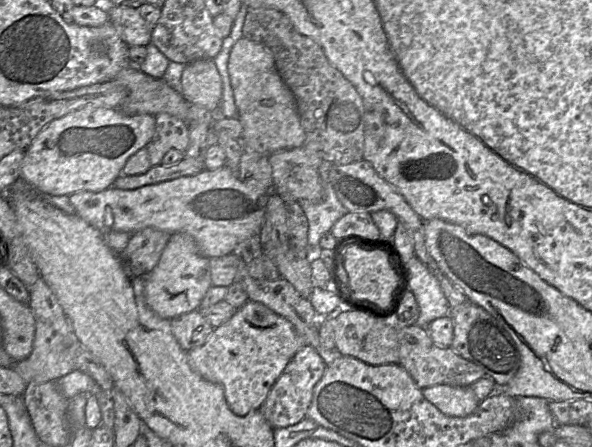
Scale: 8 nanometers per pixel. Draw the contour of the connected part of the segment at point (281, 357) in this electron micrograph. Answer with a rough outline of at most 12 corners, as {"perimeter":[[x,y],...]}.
{"perimeter":[[248,300],[192,370],[220,385],[230,410],[258,410],[306,344]]}

